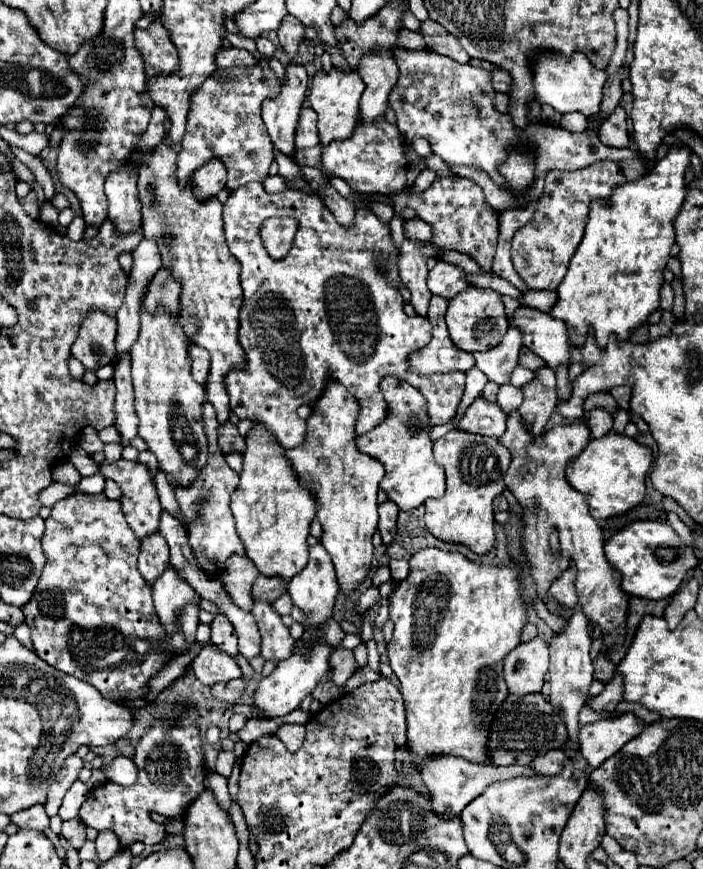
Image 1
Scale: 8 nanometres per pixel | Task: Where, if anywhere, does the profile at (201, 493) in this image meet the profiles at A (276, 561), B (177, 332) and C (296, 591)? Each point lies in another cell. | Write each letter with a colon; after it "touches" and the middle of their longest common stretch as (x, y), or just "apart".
A: touches (234, 518)
B: touches (197, 477)
C: apart

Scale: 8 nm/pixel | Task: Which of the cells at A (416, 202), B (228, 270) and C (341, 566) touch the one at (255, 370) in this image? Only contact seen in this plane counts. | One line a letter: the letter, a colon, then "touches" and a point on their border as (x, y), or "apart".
A: touches (391, 237)
B: touches (238, 312)
C: touches (347, 392)

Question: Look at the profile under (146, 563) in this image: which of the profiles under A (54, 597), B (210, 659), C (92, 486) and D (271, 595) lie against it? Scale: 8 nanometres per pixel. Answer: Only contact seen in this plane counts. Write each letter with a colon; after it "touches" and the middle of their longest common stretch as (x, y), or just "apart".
A: touches (137, 566)
B: apart
C: apart
D: apart

